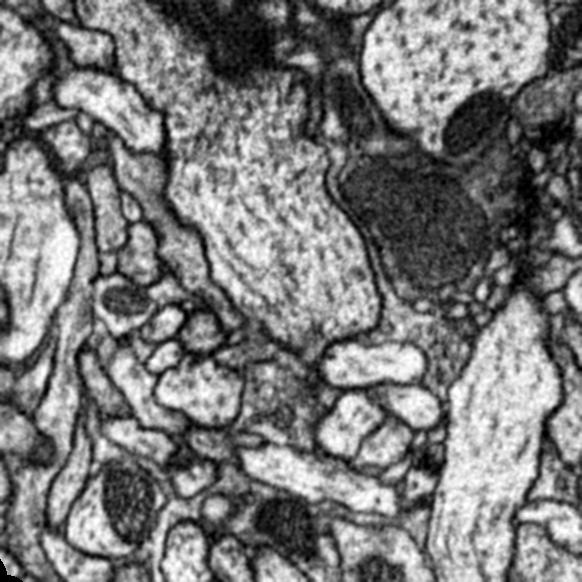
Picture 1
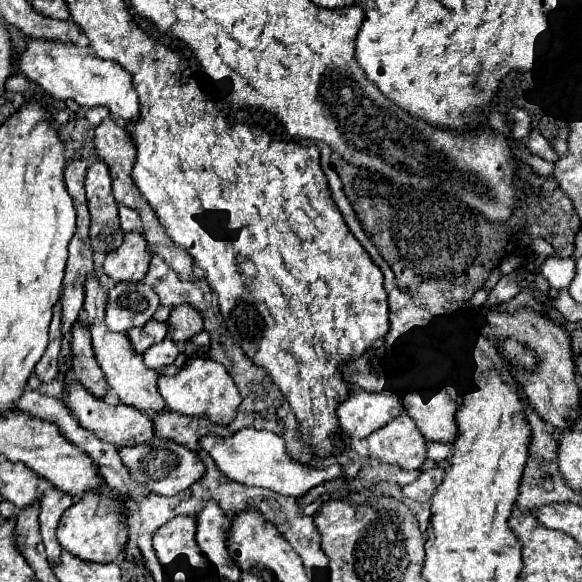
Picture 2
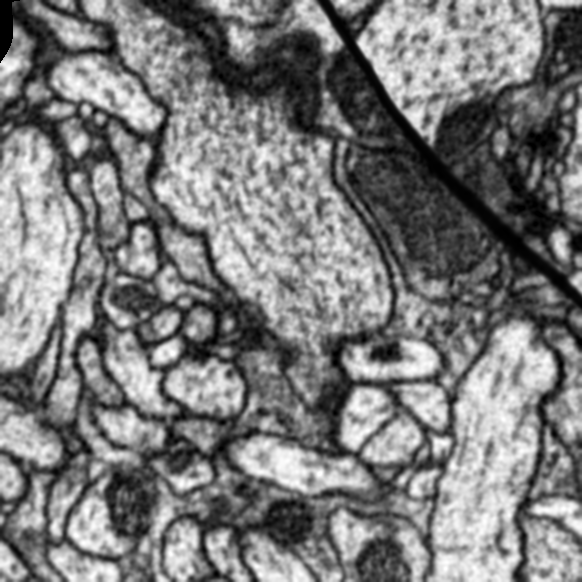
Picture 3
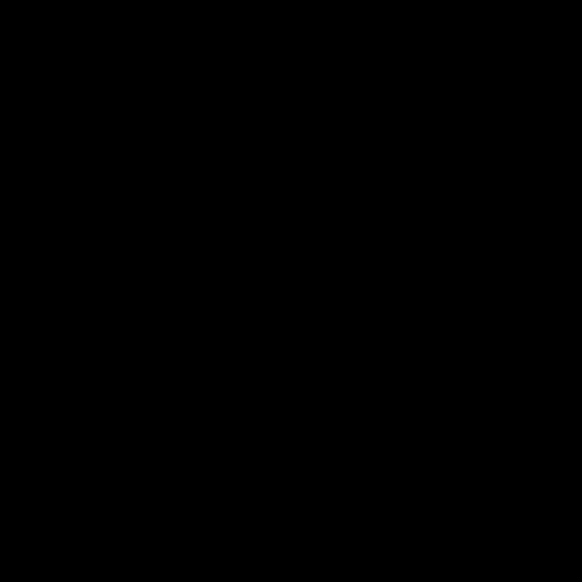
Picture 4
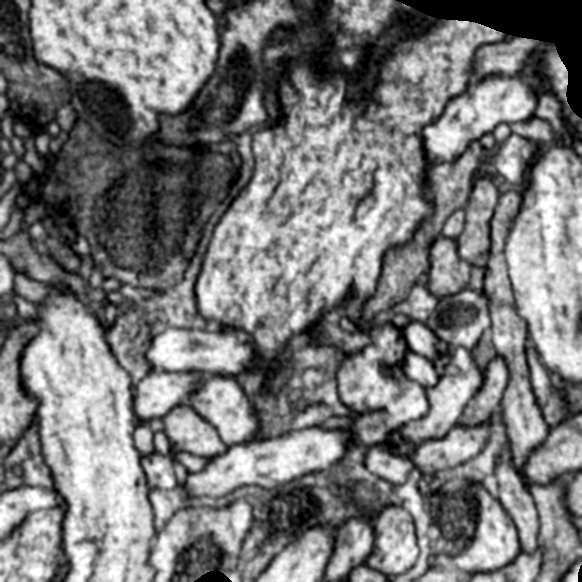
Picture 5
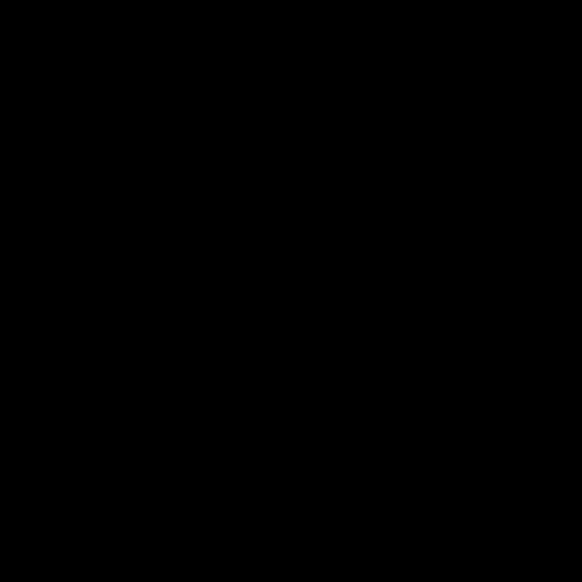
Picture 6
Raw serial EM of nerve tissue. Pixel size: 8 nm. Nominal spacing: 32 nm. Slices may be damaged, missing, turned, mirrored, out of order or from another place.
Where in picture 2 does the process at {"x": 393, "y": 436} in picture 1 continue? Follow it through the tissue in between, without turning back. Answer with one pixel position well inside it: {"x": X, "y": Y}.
{"x": 401, "y": 443}

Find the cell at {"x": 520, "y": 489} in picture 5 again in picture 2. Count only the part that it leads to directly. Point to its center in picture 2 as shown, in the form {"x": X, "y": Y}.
{"x": 53, "y": 504}

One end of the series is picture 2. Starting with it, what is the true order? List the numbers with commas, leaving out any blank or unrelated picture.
2, 3, 5, 1

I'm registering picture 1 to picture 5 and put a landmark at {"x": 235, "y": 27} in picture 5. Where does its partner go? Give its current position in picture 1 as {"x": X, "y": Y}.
{"x": 343, "y": 41}

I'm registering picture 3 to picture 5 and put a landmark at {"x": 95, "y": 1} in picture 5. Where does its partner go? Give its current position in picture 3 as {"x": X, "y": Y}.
{"x": 477, "y": 20}

